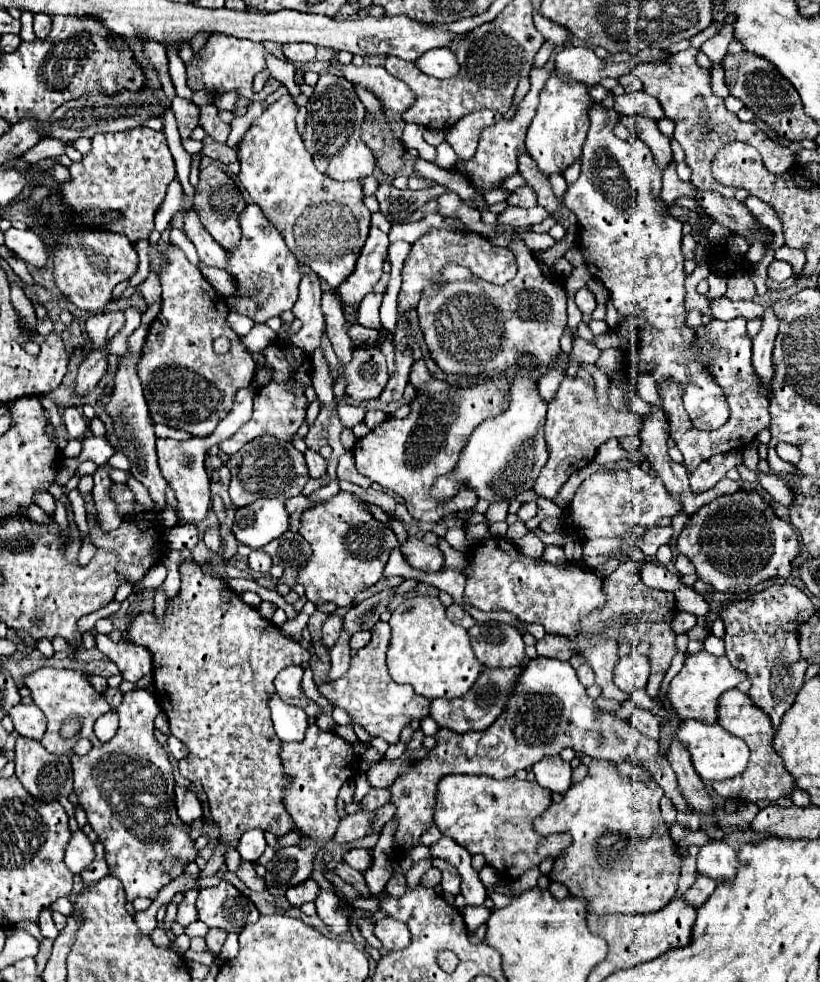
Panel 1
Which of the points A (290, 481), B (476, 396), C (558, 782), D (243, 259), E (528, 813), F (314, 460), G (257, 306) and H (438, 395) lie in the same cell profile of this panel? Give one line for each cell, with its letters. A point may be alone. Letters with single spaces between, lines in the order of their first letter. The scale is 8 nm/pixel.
A
B H
C
D G
E
F

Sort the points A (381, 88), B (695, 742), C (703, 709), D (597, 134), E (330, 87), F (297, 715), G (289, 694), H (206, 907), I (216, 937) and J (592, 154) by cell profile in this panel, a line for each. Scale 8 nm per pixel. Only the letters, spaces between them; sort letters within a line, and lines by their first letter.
A
B
C
D J
E
F
G
H
I

